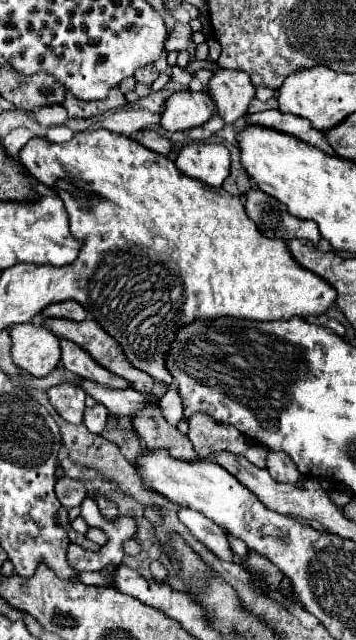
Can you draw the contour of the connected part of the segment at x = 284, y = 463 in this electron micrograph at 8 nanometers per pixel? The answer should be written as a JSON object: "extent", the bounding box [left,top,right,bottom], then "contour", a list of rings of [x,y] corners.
{"extent":[265,451,301,483],"contour":[[[269,451],[265,465],[269,475],[279,483],[297,483],[301,477],[293,459],[283,451]]]}

